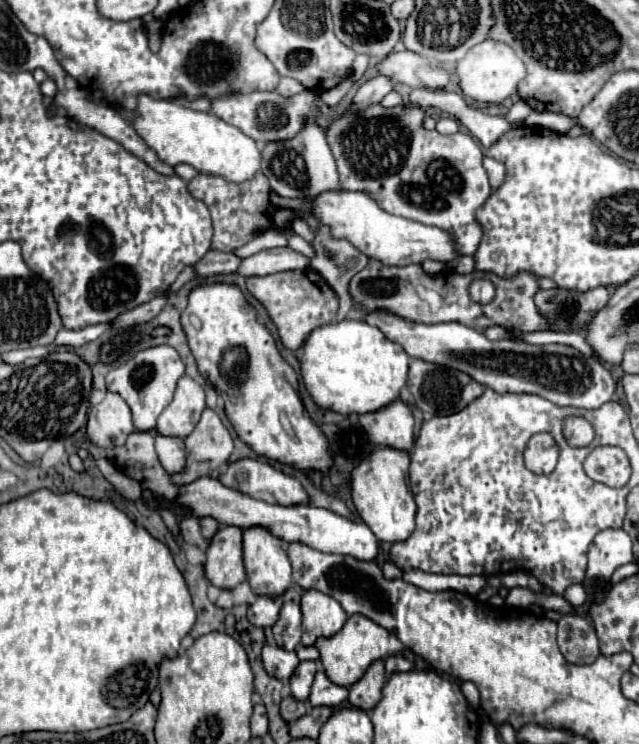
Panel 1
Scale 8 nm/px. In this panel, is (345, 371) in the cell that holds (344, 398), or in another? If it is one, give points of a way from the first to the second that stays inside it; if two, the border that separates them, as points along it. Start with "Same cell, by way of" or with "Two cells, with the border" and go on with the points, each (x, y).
Same cell, by way of (352, 384)

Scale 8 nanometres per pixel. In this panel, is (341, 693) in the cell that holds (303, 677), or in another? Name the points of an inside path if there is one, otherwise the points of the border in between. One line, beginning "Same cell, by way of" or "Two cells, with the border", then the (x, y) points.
Two cells, with the border (307, 702), (316, 675), (317, 663)

